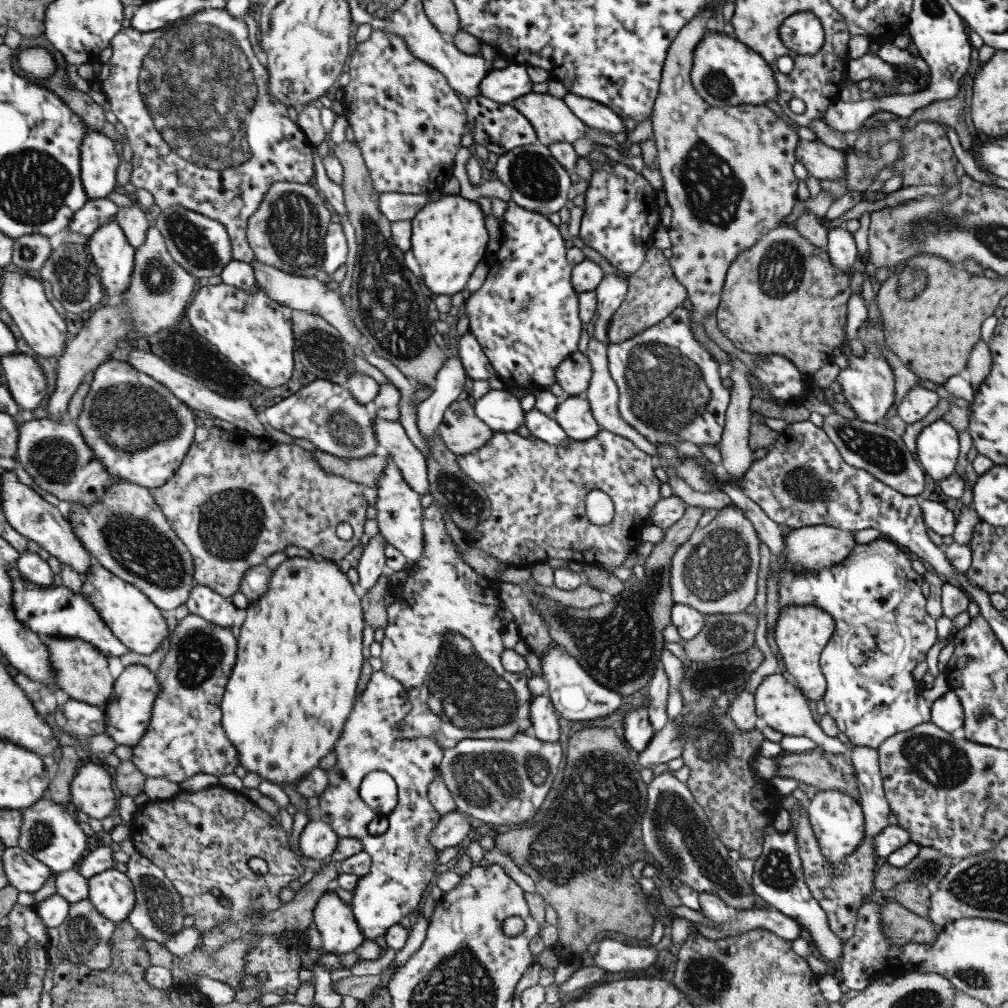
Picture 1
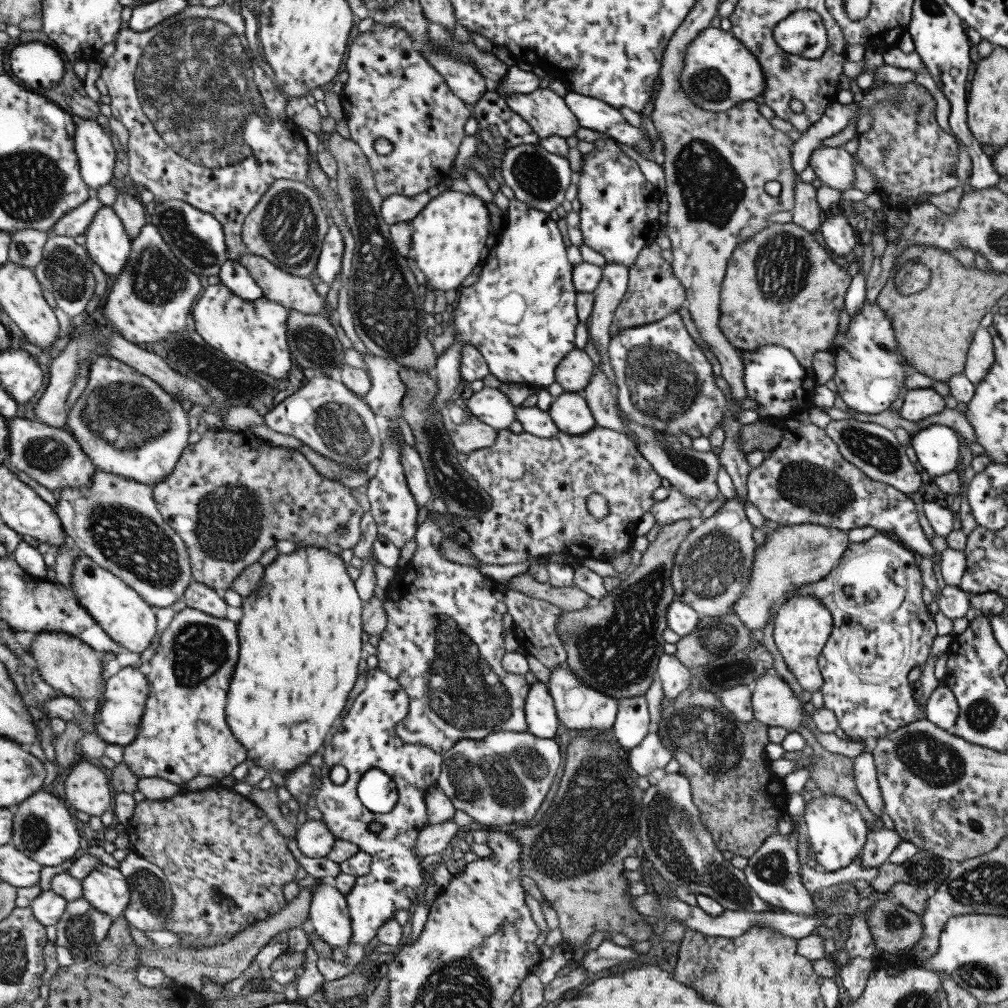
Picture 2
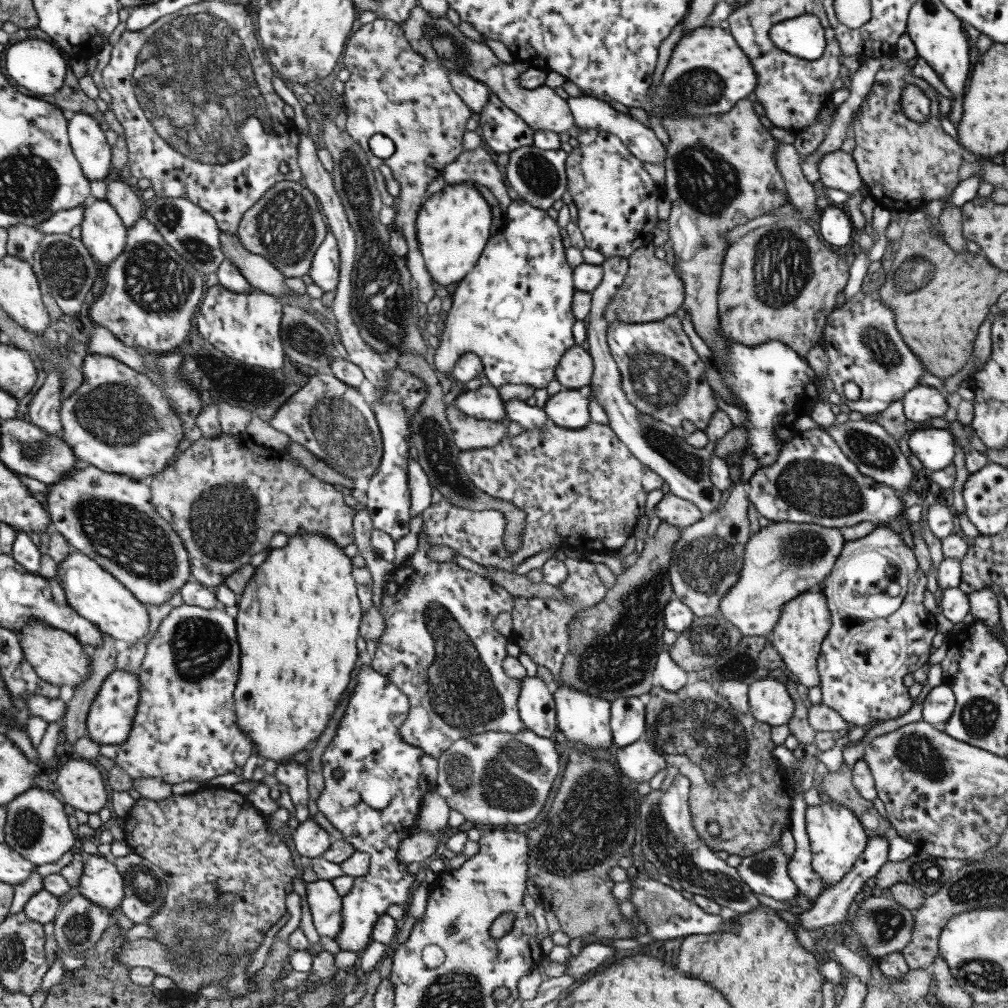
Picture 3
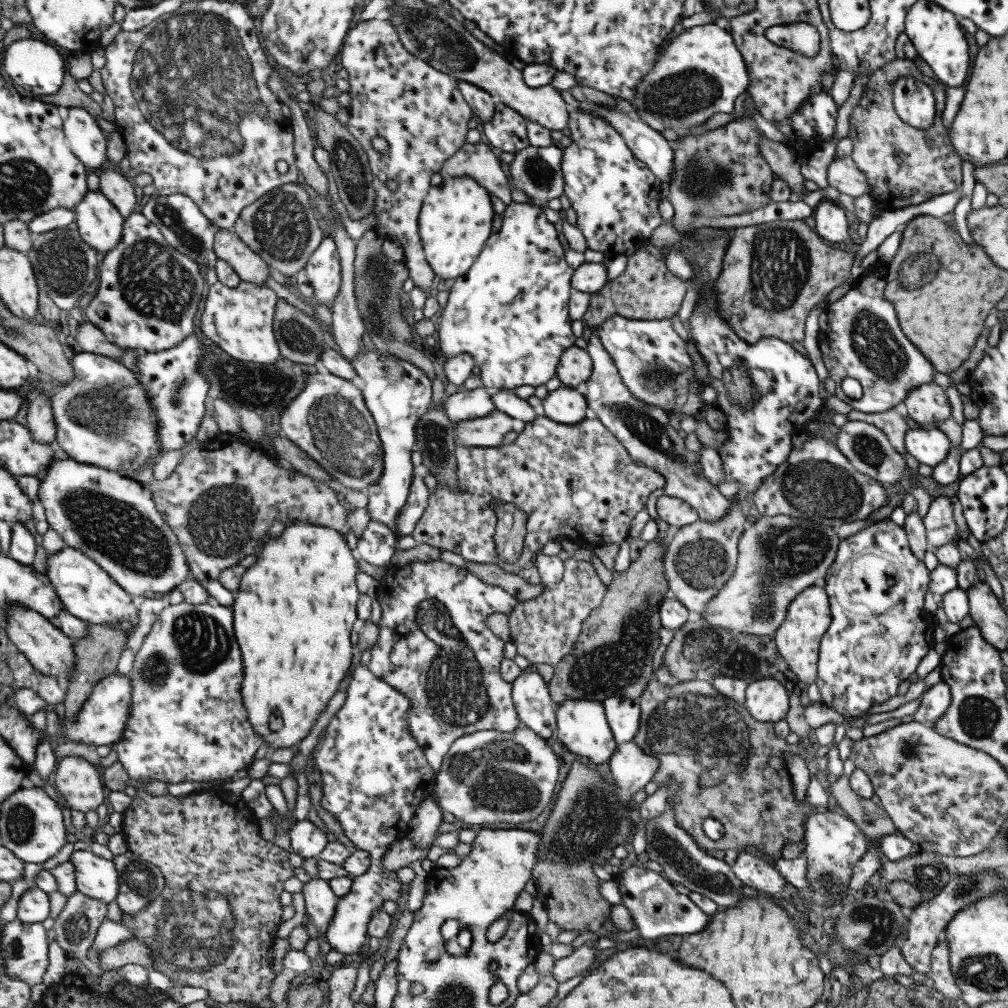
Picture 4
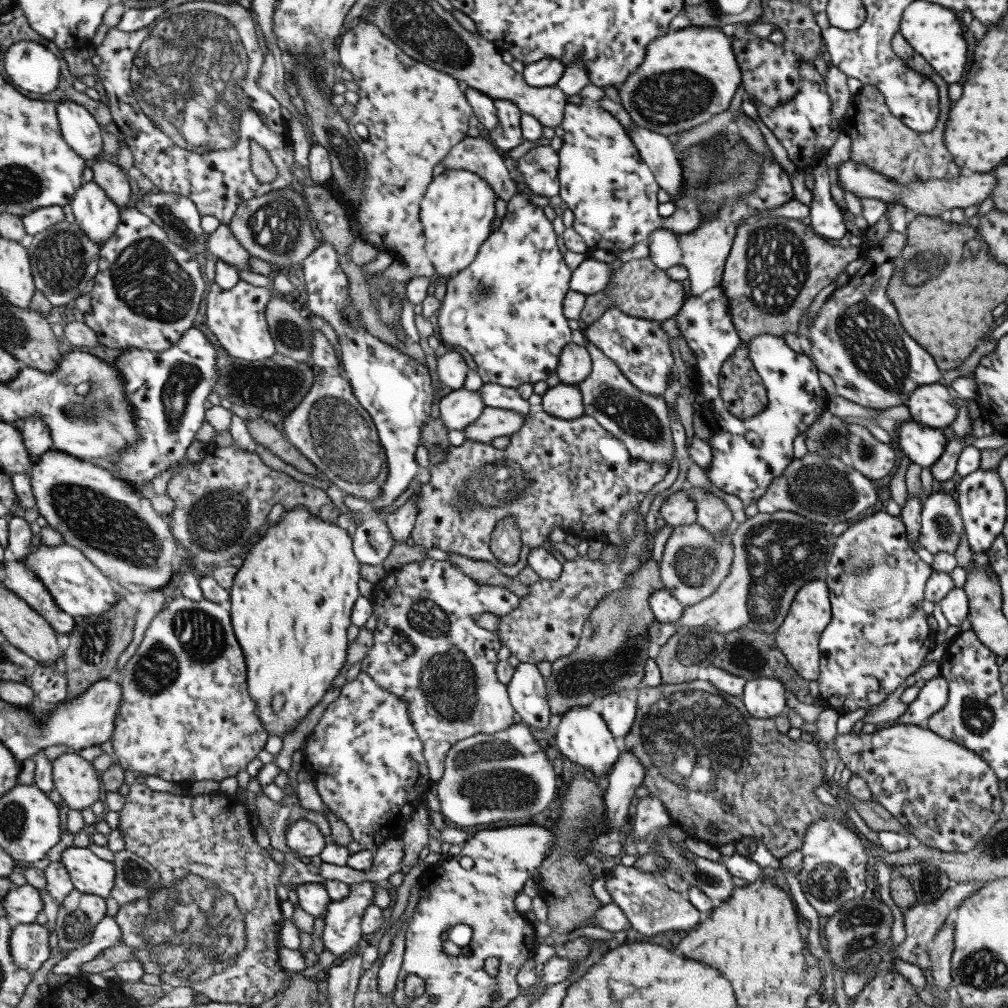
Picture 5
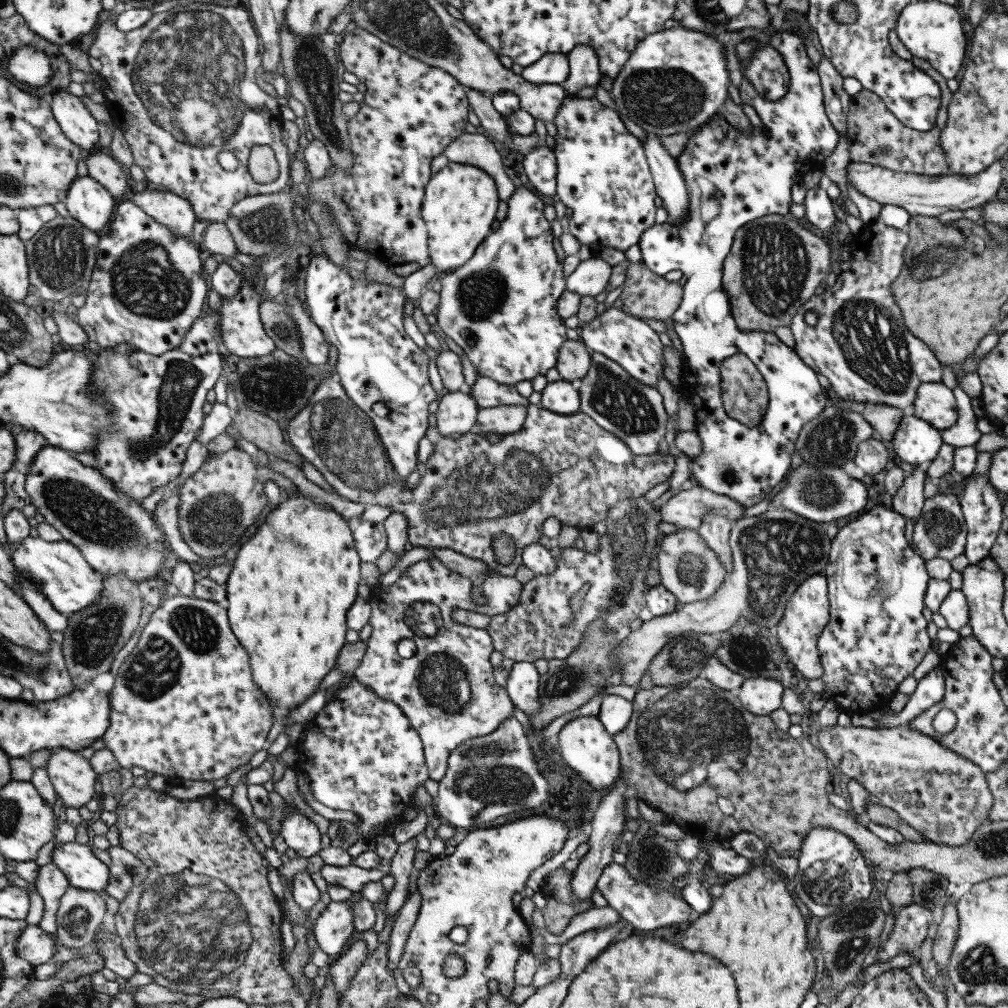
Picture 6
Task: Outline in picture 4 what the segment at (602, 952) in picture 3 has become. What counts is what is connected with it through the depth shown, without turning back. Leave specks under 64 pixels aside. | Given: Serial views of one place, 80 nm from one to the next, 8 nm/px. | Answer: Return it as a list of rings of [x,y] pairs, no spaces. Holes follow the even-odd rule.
[[[589,943],[576,948],[569,956],[554,959],[551,977],[557,983],[563,983],[574,976],[578,976],[581,972],[586,972],[593,964],[597,951],[591,949]]]

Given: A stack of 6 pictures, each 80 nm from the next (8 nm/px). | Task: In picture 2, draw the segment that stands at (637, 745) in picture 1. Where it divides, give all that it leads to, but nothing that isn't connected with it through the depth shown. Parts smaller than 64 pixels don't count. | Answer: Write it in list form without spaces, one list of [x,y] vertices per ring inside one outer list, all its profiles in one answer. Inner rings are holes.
[[[643,696],[618,700],[612,728],[613,738],[623,751],[637,746],[650,726],[648,706]]]

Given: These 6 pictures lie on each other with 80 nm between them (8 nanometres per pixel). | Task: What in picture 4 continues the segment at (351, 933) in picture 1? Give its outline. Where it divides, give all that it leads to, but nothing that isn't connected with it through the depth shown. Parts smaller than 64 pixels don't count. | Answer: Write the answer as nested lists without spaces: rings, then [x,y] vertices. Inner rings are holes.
[[[317,878],[303,882],[298,895],[303,896],[306,916],[313,921],[316,930],[324,934],[339,898],[331,892],[327,881]]]

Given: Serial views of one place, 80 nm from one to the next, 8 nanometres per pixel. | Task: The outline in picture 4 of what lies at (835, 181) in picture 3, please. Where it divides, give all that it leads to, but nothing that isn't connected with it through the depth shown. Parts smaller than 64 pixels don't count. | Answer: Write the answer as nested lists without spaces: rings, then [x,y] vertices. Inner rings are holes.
[[[836,157],[828,164],[826,170],[828,185],[853,198],[861,194],[870,194],[870,184],[866,174],[863,174],[850,157]]]

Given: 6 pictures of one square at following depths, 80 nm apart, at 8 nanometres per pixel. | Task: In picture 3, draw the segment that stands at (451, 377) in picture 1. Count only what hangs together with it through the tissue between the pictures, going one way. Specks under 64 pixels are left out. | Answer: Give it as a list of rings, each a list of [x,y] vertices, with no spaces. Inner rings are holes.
[[[521,199],[511,201],[503,209],[503,225],[495,236],[485,243],[473,268],[457,283],[451,306],[442,321],[439,345],[433,354],[435,368],[449,374],[455,361],[465,352],[479,357],[482,372],[489,386],[499,388],[504,384],[528,384],[544,388],[554,379],[554,372],[561,355],[575,345],[571,325],[576,320],[571,312],[572,267],[564,258],[559,227],[546,211],[531,206]]]

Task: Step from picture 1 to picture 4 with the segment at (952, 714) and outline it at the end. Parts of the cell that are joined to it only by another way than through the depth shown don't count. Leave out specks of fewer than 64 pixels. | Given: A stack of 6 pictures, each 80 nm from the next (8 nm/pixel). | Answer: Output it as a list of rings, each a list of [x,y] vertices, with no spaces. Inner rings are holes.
[[[939,681],[921,694],[921,700],[915,712],[913,721],[925,724],[935,724],[936,720],[945,712],[950,703],[951,695],[947,684]]]

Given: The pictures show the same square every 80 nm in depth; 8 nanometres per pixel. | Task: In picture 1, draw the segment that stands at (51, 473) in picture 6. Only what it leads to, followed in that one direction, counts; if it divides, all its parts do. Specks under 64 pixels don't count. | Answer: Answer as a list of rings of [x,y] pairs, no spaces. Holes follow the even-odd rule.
[[[118,477],[113,486],[109,486],[105,491],[105,498],[101,500],[101,504],[93,504],[93,506],[72,504],[71,509],[65,512],[75,529],[75,535],[84,542],[89,555],[113,574],[133,583],[133,586],[140,587],[163,611],[171,612],[189,600],[193,587],[197,584],[196,563],[192,552],[181,541],[164,511],[157,504],[152,489],[137,486]]]

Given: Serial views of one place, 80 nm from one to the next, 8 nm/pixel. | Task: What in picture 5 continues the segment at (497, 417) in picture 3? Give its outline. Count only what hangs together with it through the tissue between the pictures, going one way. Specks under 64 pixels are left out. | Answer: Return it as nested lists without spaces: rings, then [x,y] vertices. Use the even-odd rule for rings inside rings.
[[[464,388],[452,390],[438,400],[438,419],[447,430],[461,430],[479,416],[485,408],[478,391]]]

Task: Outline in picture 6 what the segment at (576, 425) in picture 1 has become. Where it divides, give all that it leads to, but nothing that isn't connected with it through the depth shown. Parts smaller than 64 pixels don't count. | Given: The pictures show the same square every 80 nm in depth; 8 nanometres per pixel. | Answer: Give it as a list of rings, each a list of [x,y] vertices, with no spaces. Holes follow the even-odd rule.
[[[559,379],[548,382],[540,392],[539,404],[557,414],[573,414],[579,411],[578,390],[569,381]]]

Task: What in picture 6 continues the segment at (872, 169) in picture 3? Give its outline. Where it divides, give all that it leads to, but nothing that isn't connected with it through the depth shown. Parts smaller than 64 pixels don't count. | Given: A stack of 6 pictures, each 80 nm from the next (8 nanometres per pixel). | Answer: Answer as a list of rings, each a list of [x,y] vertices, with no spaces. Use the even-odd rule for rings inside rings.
[[[939,80],[940,105],[935,124],[925,132],[903,126],[884,102],[869,90],[862,89],[849,97],[846,114],[846,139],[851,162],[865,162],[902,173],[945,176],[951,174],[945,154],[939,143],[940,130],[945,126],[946,112],[952,93],[946,88],[946,80]]]

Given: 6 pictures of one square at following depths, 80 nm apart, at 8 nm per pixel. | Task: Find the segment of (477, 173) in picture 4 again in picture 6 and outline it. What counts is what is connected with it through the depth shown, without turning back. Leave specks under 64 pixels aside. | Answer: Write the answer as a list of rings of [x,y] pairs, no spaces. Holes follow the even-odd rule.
[[[464,132],[445,146],[442,155],[448,162],[473,165],[484,170],[494,180],[498,199],[505,202],[509,200],[515,186],[503,173],[500,156],[494,144],[488,142],[485,136]]]

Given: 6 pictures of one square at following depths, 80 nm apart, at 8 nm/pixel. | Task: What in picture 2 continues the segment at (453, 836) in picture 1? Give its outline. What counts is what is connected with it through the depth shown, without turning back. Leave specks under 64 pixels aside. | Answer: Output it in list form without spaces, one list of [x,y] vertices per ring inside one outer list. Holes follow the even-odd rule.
[[[452,819],[423,827],[414,842],[414,853],[418,856],[429,856],[441,852],[455,836],[459,826]]]

